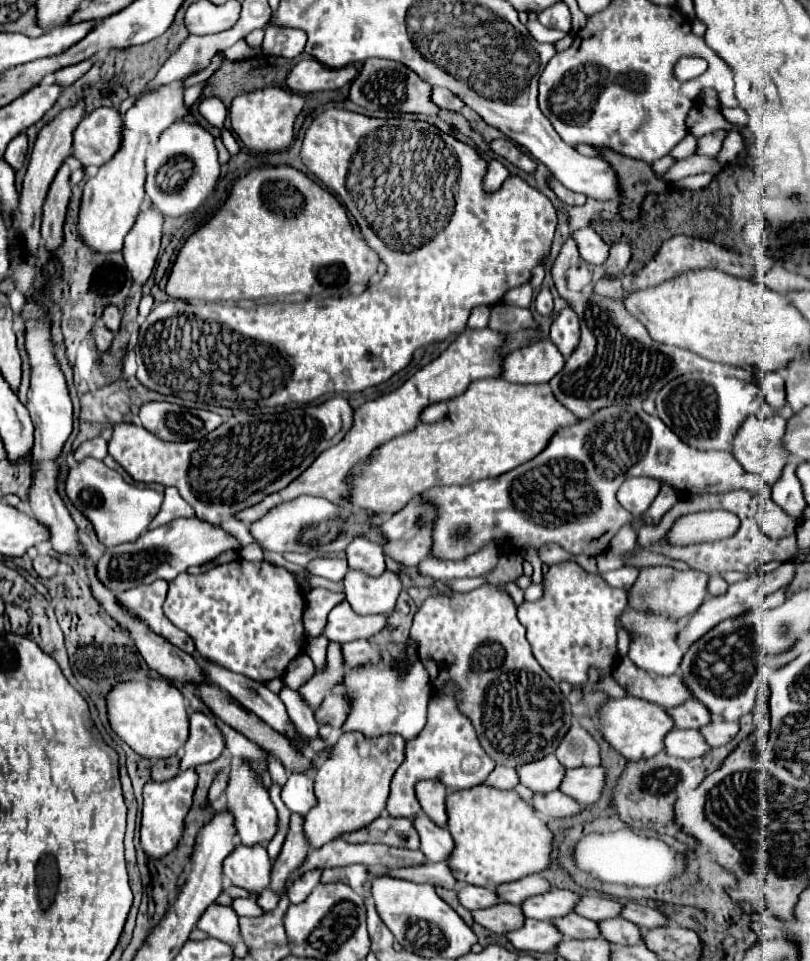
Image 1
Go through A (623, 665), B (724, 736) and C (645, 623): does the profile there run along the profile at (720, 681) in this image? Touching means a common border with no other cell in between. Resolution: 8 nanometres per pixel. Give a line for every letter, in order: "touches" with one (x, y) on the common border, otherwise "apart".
A: touches (687, 684)
B: touches (726, 719)
C: touches (681, 660)

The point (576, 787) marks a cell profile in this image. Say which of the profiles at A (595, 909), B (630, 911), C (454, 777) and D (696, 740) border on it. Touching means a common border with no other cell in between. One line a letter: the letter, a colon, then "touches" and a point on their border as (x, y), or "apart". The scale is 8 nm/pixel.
A: apart
B: apart
C: apart
D: apart

